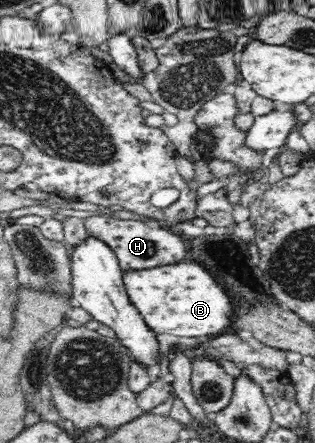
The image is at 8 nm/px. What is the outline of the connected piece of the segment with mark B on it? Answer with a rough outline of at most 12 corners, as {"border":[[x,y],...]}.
{"border":[[195,260],[123,276],[157,334],[217,337],[232,297]]}

